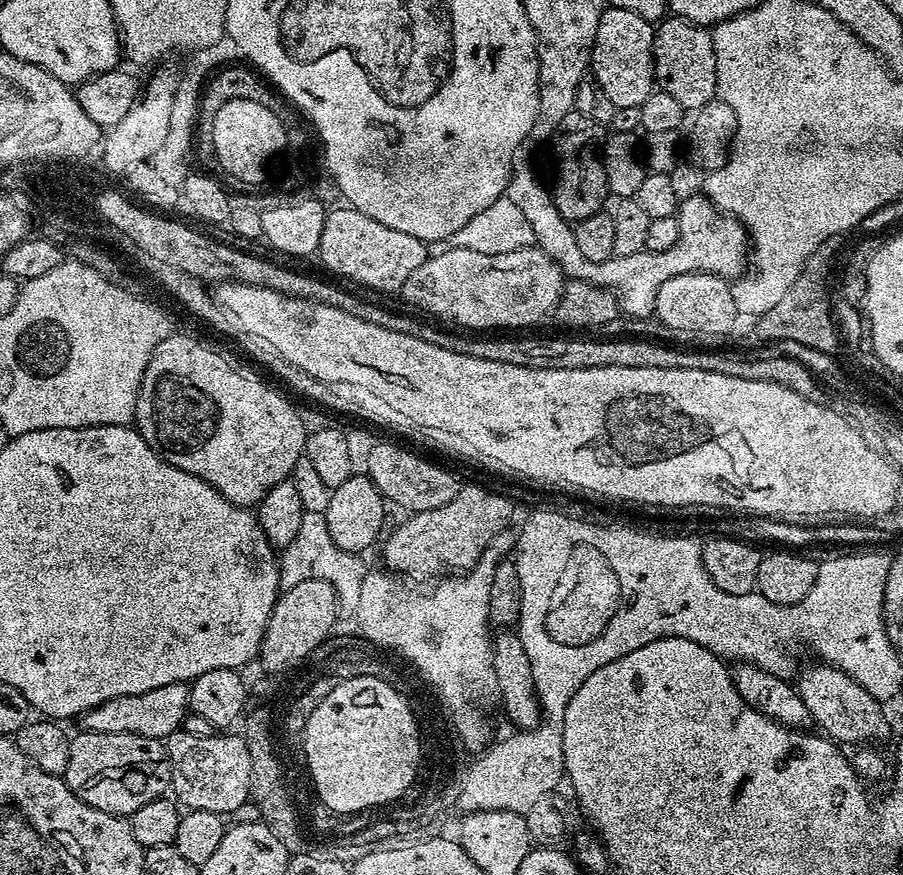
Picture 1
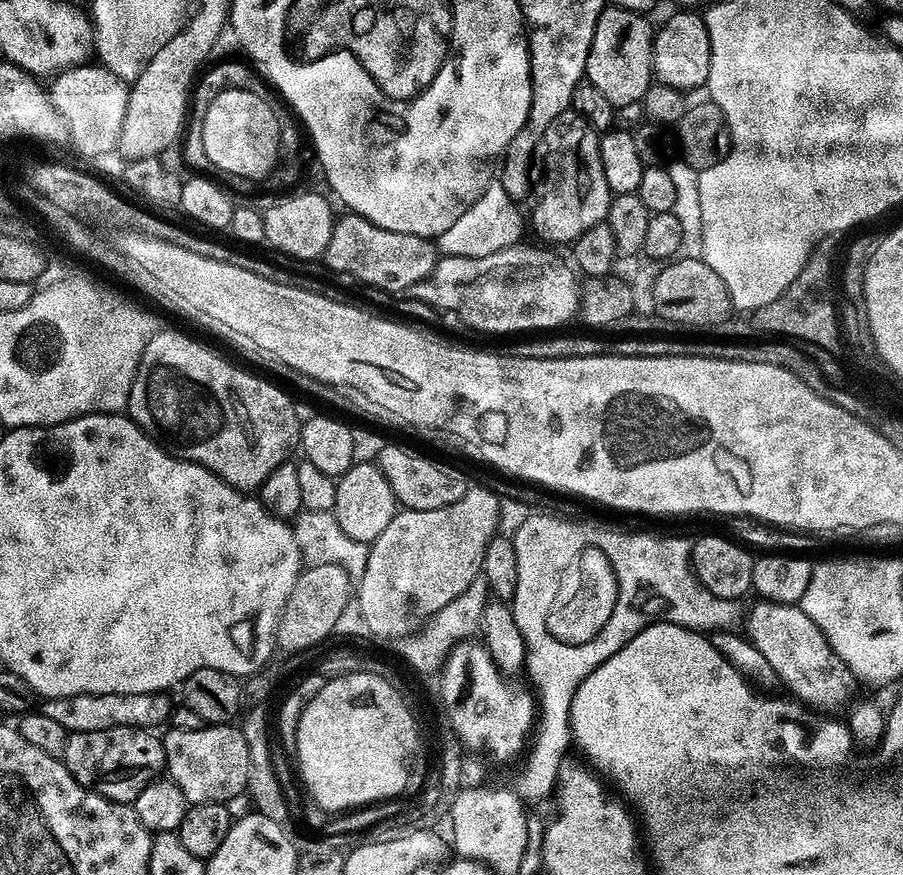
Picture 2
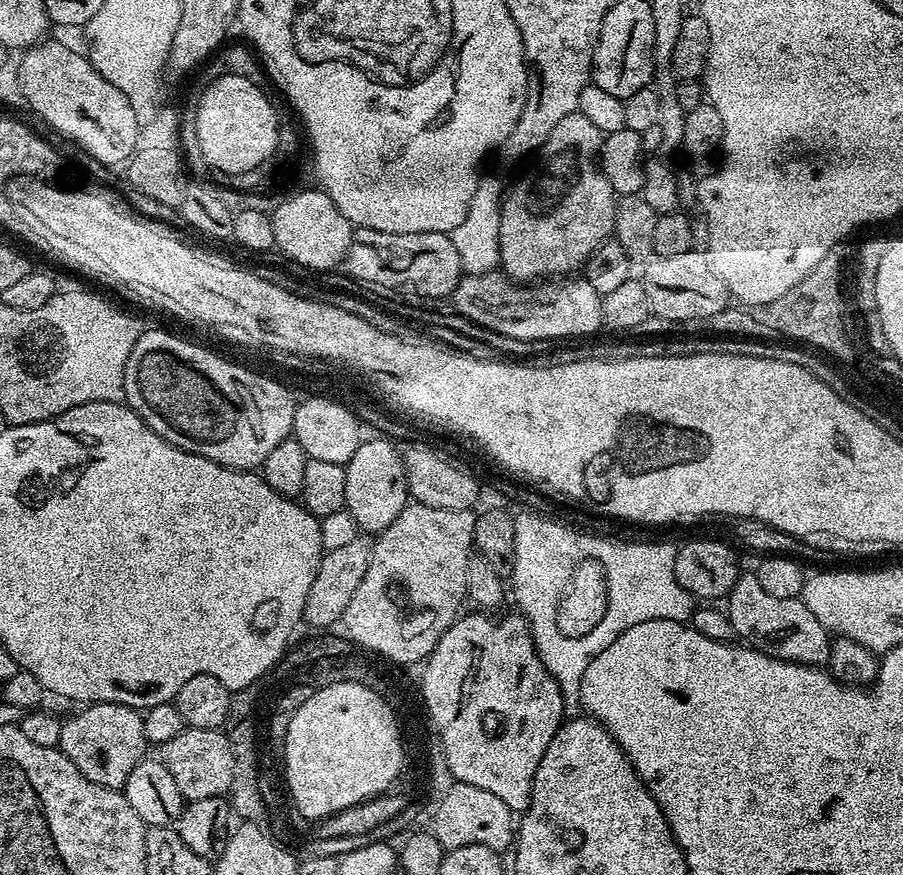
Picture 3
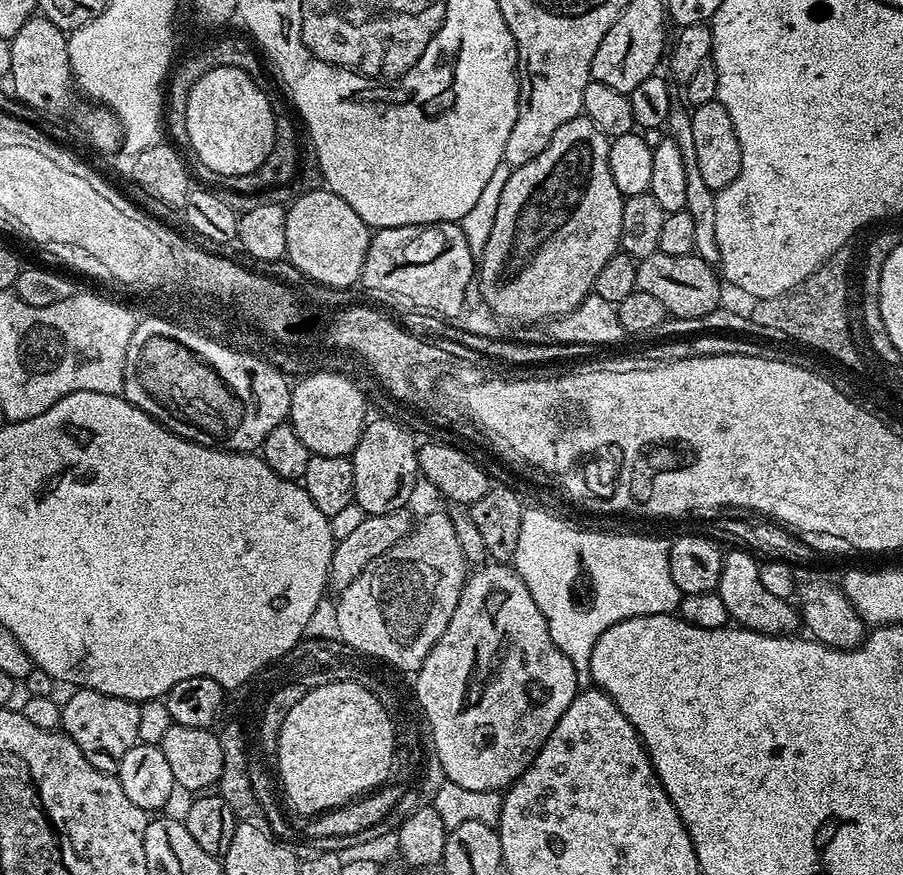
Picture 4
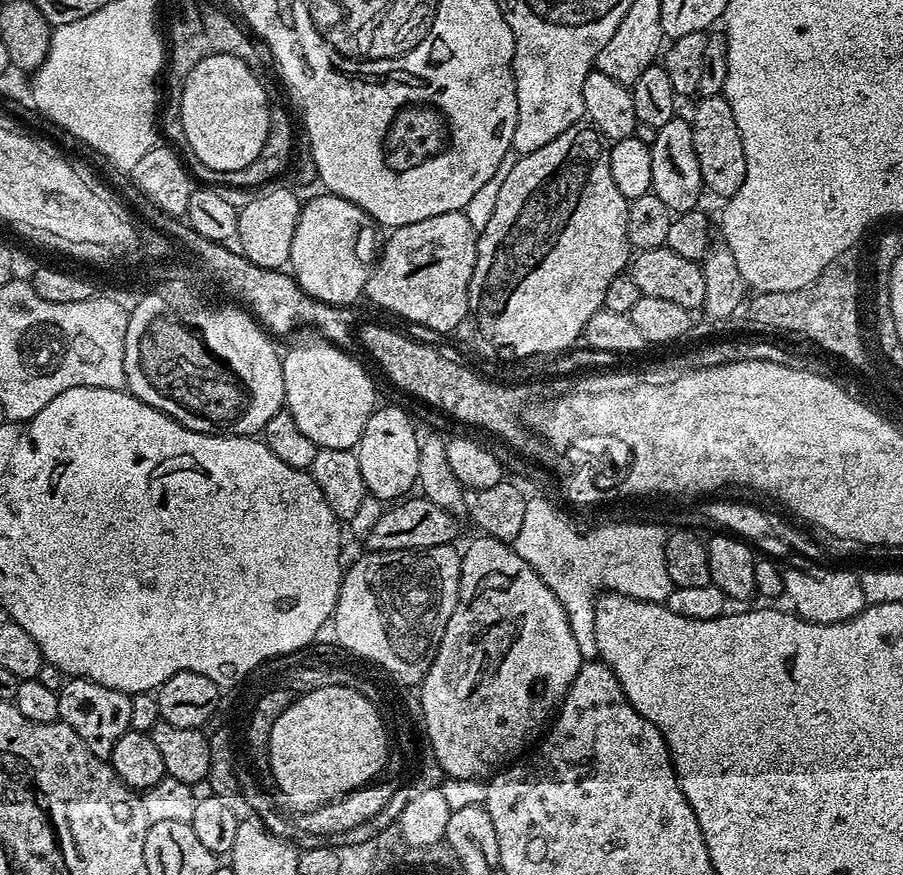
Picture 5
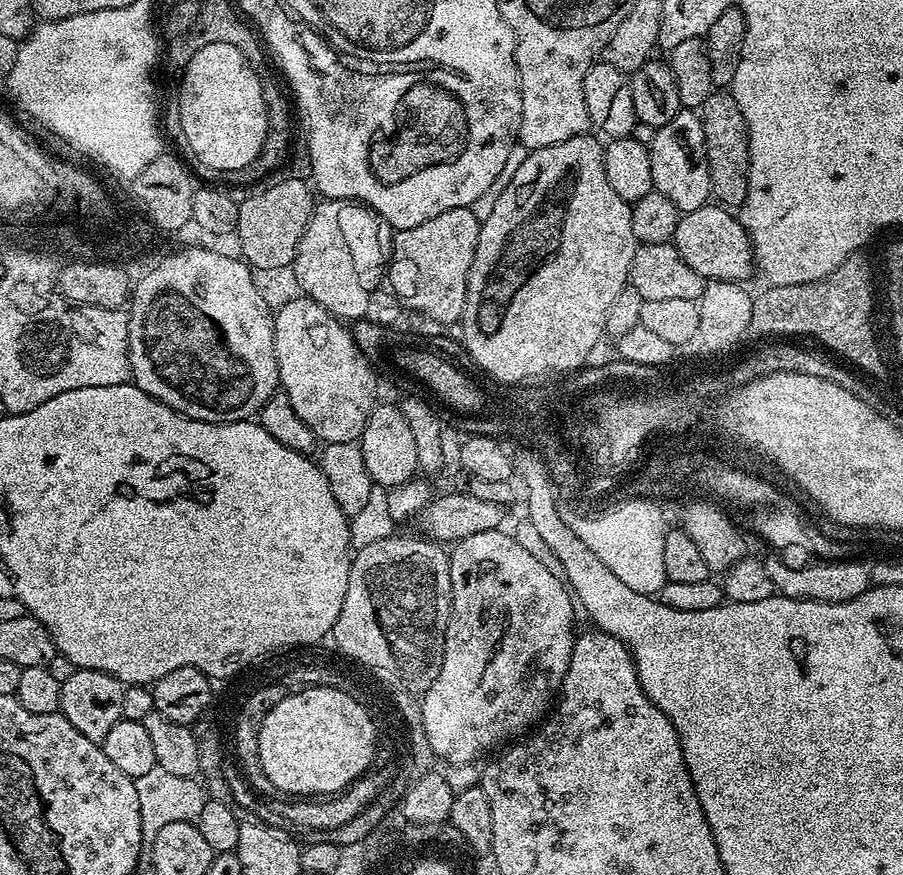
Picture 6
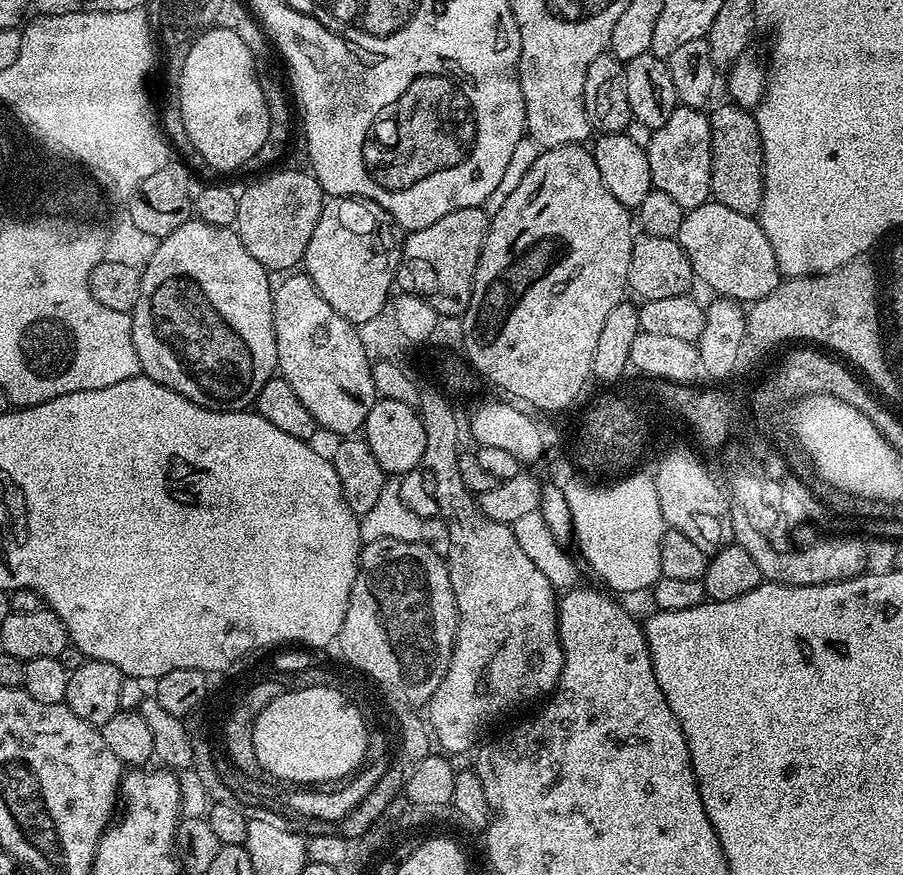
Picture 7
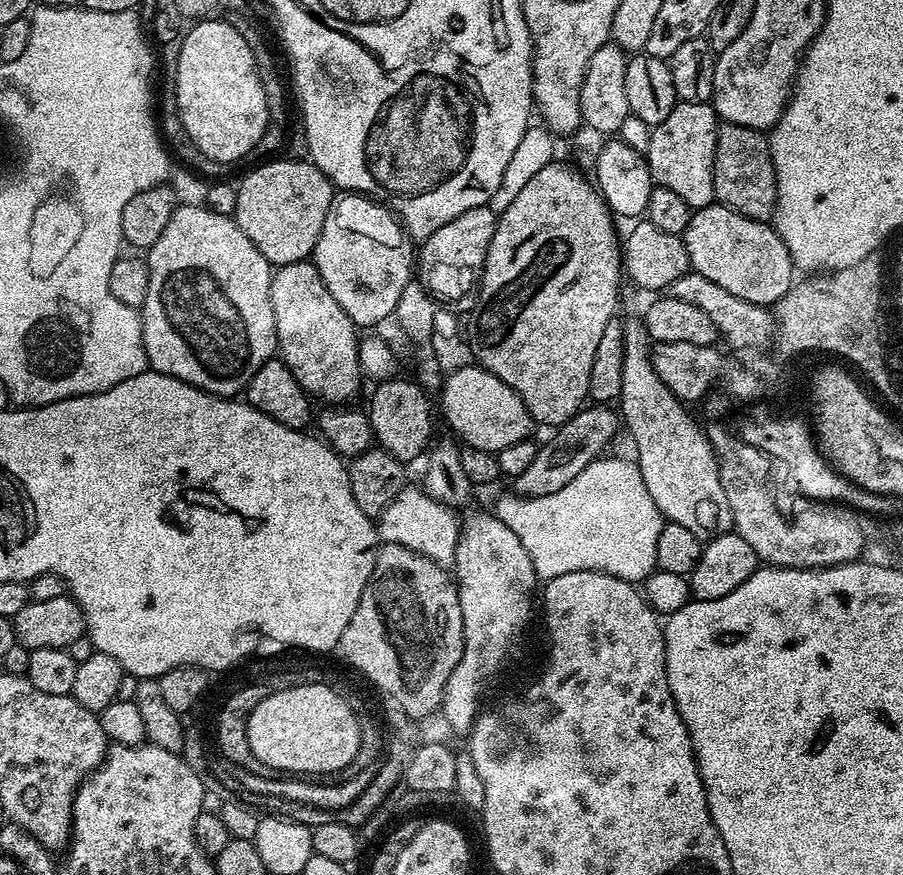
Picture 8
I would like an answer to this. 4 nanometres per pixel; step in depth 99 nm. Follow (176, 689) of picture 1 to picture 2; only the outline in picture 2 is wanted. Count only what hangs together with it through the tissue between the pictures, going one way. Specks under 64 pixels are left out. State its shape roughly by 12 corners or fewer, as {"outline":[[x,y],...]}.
{"outline":[[74,694],[38,712],[70,732],[156,730],[164,694]]}

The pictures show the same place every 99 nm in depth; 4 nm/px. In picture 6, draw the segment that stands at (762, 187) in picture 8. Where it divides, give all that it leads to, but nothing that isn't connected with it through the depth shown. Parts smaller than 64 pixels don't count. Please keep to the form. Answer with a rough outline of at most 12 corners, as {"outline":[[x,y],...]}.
{"outline":[[728,90],[698,110],[711,199],[739,209],[748,123]]}

